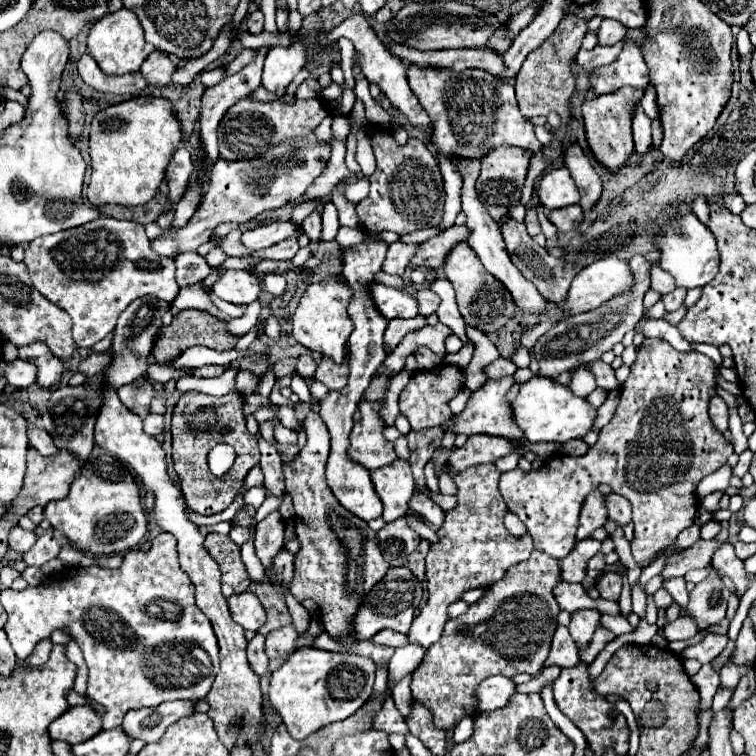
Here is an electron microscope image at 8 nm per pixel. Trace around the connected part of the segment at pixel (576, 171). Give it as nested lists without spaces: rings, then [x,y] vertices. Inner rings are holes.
[[[570,143],[564,151],[564,165],[568,167],[572,179],[576,181],[580,189],[580,207],[584,211],[590,211],[592,205],[600,199],[602,183],[598,173],[594,171],[590,159],[584,155],[582,147],[578,143]]]

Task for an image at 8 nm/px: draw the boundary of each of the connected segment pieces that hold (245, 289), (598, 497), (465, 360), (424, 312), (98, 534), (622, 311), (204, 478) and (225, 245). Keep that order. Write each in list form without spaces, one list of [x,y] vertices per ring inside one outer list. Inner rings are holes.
[[[224,271],[216,283],[214,293],[234,305],[248,305],[252,303],[260,293],[260,281],[250,271]]]
[[[594,489],[592,493],[588,493],[588,497],[582,503],[582,511],[580,511],[580,527],[576,533],[576,539],[582,541],[586,537],[590,537],[590,533],[598,527],[602,527],[606,523],[608,515],[604,509],[604,497],[598,489]]]
[[[464,345],[460,351],[458,351],[458,355],[448,355],[446,357],[446,363],[450,363],[450,365],[458,365],[458,367],[466,367],[468,363],[470,363],[470,359],[472,359],[472,345]]]
[[[423,289],[418,291],[416,300],[418,305],[420,305],[418,313],[422,317],[428,317],[428,315],[432,315],[432,301],[440,301],[440,297],[430,289]]]
[[[110,455],[86,461],[80,475],[70,485],[64,501],[52,501],[44,507],[44,517],[50,525],[62,531],[78,551],[92,553],[94,557],[128,553],[138,547],[148,531],[142,501],[134,477]]]
[[[634,255],[628,261],[628,265],[634,275],[634,283],[632,283],[632,289],[628,289],[628,293],[622,293],[622,297],[612,297],[610,301],[606,301],[604,305],[600,305],[594,311],[580,313],[572,319],[562,319],[548,333],[544,333],[540,337],[540,341],[534,347],[534,355],[540,365],[540,375],[556,377],[564,371],[578,367],[578,365],[588,365],[588,363],[600,359],[602,353],[610,351],[616,343],[622,341],[622,337],[628,331],[632,331],[638,325],[638,321],[644,315],[642,299],[644,299],[646,291],[650,289],[652,263],[646,261],[644,255]]]
[[[194,391],[184,393],[176,403],[172,415],[172,457],[186,505],[200,515],[214,515],[224,511],[234,501],[238,489],[244,483],[246,473],[260,461],[258,441],[246,429],[246,419],[242,413],[242,395],[230,393],[226,397],[210,397]],[[218,443],[228,443],[236,449],[236,461],[224,477],[214,477],[206,463],[208,451]]]
[[[240,229],[236,231],[230,231],[226,237],[218,237],[218,235],[212,235],[210,237],[228,257],[246,257],[246,253],[250,255],[250,249],[246,249],[242,243],[240,243]]]

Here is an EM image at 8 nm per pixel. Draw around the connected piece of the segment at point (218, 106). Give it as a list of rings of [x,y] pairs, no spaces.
[[[262,45],[254,57],[252,63],[248,63],[240,73],[236,75],[230,75],[230,77],[224,77],[218,85],[210,87],[204,91],[204,97],[202,97],[202,109],[200,109],[200,115],[198,115],[198,123],[200,123],[200,141],[202,141],[202,151],[204,151],[204,163],[206,165],[214,165],[218,159],[220,159],[220,153],[218,153],[218,137],[216,137],[216,131],[218,131],[218,125],[224,117],[224,113],[236,105],[240,99],[252,95],[258,87],[260,87],[260,77],[262,77],[262,65],[264,65],[264,57],[268,53],[270,45]]]

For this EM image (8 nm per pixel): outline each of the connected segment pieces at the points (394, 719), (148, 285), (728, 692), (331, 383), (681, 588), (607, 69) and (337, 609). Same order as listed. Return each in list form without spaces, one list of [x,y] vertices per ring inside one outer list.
[[[386,697],[380,713],[376,713],[376,717],[374,717],[374,729],[386,731],[386,733],[400,733],[400,735],[406,735],[408,733],[408,727],[404,723],[404,717],[396,709],[392,697]]]
[[[100,217],[96,221],[90,221],[82,227],[60,231],[48,237],[38,237],[36,241],[28,243],[26,257],[24,257],[26,269],[30,273],[32,285],[54,305],[64,309],[72,321],[72,337],[78,347],[92,347],[100,339],[104,339],[108,333],[114,331],[118,315],[136,299],[136,297],[158,297],[166,303],[172,303],[180,291],[176,277],[174,277],[174,259],[172,257],[160,257],[152,251],[150,239],[146,237],[144,225],[136,221],[120,221],[112,217]]]
[[[722,685],[718,687],[718,691],[716,691],[716,695],[714,695],[714,705],[712,705],[712,707],[714,707],[714,713],[728,705],[728,701],[730,701],[730,697],[732,697],[732,691],[734,691],[734,689],[724,689]]]
[[[322,357],[322,363],[318,365],[314,377],[328,389],[342,389],[348,381],[348,359],[342,365],[334,365],[332,361]]]
[[[680,577],[680,579],[670,579],[666,581],[664,589],[674,597],[674,601],[678,605],[686,605],[688,603],[688,591],[686,591],[686,581]]]
[[[624,41],[618,59],[590,73],[590,91],[598,97],[604,93],[614,93],[620,87],[646,87],[648,67],[642,57],[642,49],[634,41]]]
[[[310,411],[302,423],[308,441],[302,447],[298,459],[284,467],[286,491],[292,495],[296,509],[294,527],[300,539],[290,591],[298,601],[312,599],[318,603],[328,635],[342,645],[352,645],[356,639],[348,635],[350,621],[356,615],[362,597],[384,577],[390,565],[380,553],[376,531],[372,531],[366,521],[346,511],[336,501],[332,491],[328,491],[324,467],[330,451],[330,437],[324,421],[319,413]]]

